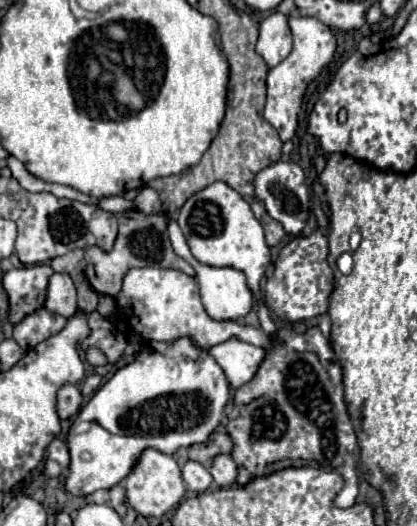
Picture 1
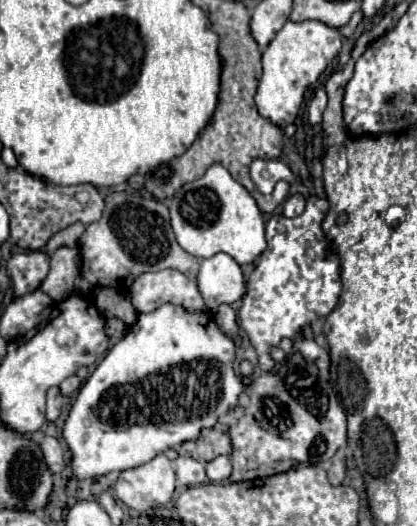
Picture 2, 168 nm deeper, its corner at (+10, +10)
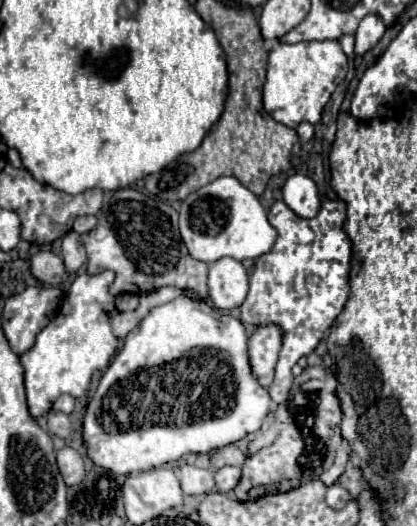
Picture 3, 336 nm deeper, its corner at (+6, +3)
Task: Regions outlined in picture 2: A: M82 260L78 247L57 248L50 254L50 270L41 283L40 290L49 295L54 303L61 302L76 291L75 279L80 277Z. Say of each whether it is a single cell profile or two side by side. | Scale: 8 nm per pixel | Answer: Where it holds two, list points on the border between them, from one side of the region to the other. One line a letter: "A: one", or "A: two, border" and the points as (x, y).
A: one

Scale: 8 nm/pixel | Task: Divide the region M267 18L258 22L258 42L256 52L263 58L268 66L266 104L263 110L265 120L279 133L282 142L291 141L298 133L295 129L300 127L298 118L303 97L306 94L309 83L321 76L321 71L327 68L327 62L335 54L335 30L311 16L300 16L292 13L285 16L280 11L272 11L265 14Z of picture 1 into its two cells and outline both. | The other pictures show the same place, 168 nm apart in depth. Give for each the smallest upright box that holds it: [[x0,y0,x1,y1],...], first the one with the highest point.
[[256,11,292,69],[263,13,335,142]]

